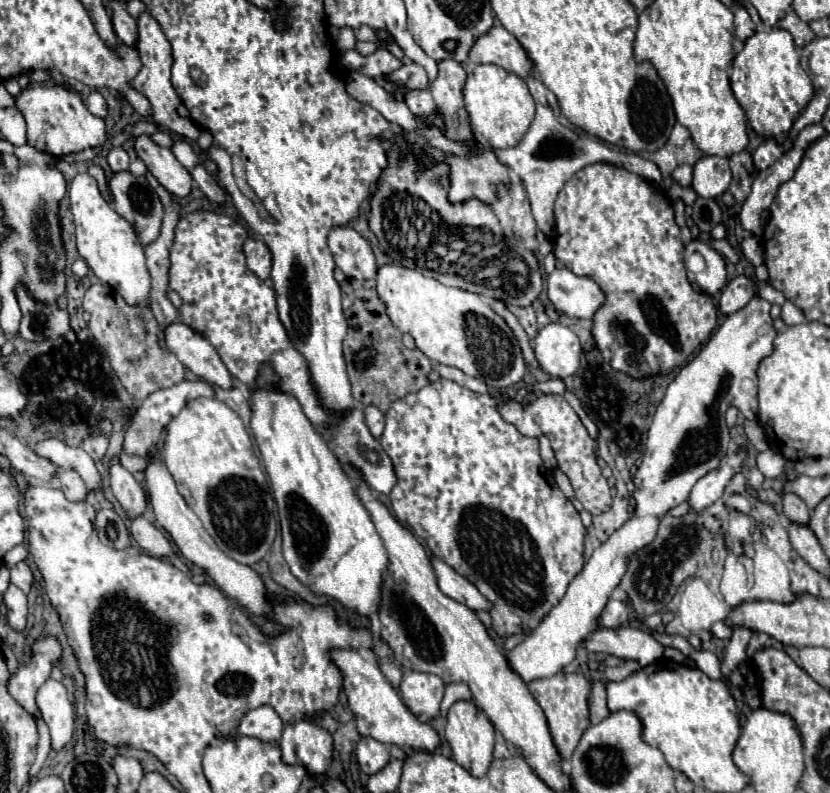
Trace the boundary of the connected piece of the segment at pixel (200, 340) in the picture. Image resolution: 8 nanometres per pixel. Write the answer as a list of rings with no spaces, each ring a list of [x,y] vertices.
[[[174,322],[166,328],[164,336],[168,348],[176,354],[176,358],[198,378],[224,390],[232,388],[232,374],[220,360],[216,348],[202,334],[194,332],[186,324]]]

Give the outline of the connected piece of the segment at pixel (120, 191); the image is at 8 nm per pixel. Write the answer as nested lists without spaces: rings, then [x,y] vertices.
[[[124,170],[110,176],[108,188],[112,192],[116,212],[134,226],[144,246],[152,244],[160,234],[164,208],[148,180]]]

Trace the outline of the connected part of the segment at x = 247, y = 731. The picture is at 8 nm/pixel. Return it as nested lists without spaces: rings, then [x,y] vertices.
[[[260,706],[244,714],[238,726],[240,736],[260,738],[264,742],[278,742],[282,736],[282,720],[272,706]]]

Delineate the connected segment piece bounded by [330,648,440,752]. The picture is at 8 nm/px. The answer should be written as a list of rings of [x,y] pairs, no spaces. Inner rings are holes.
[[[332,648],[330,658],[342,674],[342,688],[348,698],[348,706],[356,716],[356,726],[362,736],[376,738],[378,742],[384,744],[412,746],[416,750],[428,750],[428,752],[438,748],[440,738],[436,730],[420,722],[416,716],[412,716],[412,712],[408,712],[408,708],[404,708],[404,702],[400,700],[398,692],[382,676],[376,662],[366,662],[358,652],[342,650],[342,648]]]

